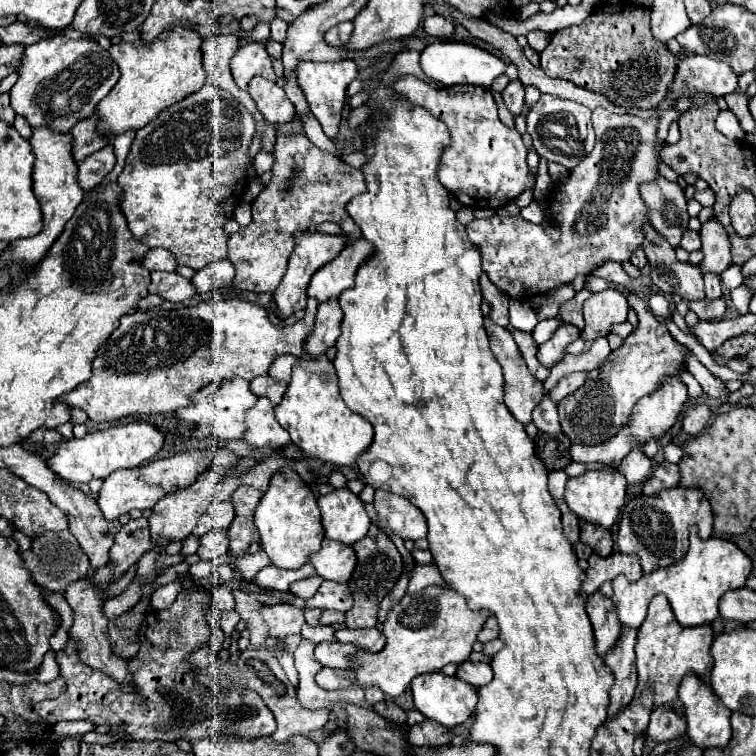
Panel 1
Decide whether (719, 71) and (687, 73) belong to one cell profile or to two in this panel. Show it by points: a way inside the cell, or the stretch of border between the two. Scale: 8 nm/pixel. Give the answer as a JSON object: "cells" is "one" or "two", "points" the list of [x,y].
{"cells":"one","points":[[684,64]]}

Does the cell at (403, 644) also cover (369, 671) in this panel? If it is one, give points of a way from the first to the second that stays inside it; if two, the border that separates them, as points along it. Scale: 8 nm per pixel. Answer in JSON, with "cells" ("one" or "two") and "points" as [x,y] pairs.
{"cells":"one","points":[[389,664]]}

